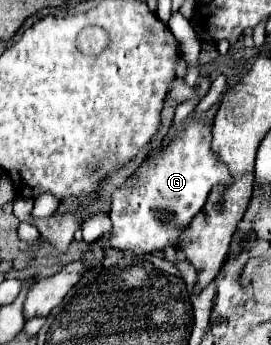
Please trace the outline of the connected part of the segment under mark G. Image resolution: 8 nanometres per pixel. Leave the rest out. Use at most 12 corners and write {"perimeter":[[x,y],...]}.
{"perimeter":[[211,123],[185,125],[115,191],[111,247],[177,247],[231,183]]}

